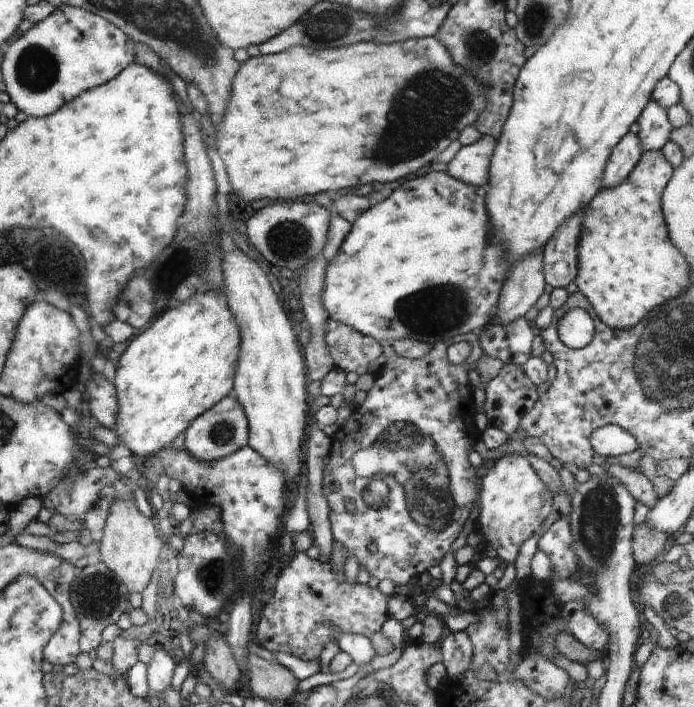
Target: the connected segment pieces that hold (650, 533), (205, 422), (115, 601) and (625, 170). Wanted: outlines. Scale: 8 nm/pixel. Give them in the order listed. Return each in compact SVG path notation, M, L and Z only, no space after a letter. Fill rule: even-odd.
M648 520L638 525L636 536L633 538L633 553L638 564L653 564L670 537L653 527Z
M231 396L218 401L212 409L202 413L186 430L184 450L199 461L212 462L234 454L247 444L249 424L242 406Z
M106 563L87 565L77 570L74 580L70 585L70 602L76 611L79 625L80 638L79 649L81 652L96 650L102 640L102 630L108 624L116 624L124 612L130 612L132 606L128 601L130 592L119 576L112 572Z
M630 133L630 138L614 150L614 162L610 162L610 170L606 170L606 189L620 186L636 168L642 153L640 136Z

